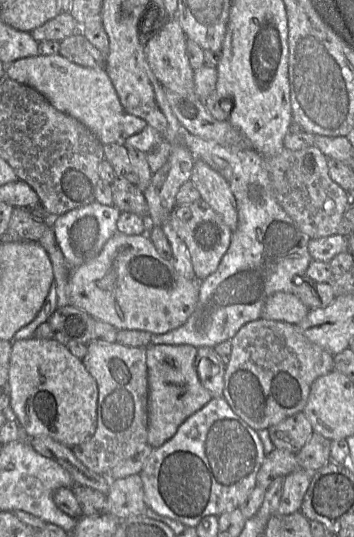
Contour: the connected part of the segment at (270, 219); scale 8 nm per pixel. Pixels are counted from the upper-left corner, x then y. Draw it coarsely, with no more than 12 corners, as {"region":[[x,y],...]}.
{"region":[[181,130],[228,182],[238,226],[187,321],[151,345],[214,348],[293,293],[311,239],[265,158]]}

